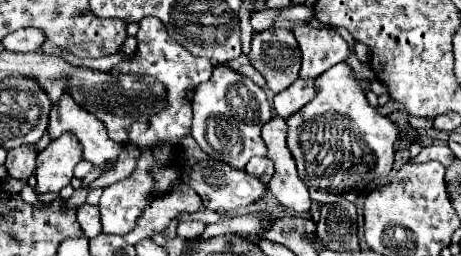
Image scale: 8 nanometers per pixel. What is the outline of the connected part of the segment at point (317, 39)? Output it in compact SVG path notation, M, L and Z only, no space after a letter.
M297 24L293 34L303 52L301 78L317 78L349 56L347 42L335 30L317 30L309 24Z

